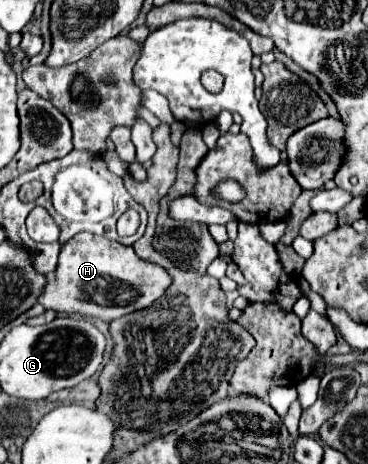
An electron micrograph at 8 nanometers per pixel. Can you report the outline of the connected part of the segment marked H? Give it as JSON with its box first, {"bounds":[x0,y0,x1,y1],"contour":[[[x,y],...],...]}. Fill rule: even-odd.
{"bounds":[39,233,171,321],"contour":[[[77,233],[59,253],[57,269],[47,275],[47,285],[39,303],[45,309],[61,313],[95,315],[107,321],[119,319],[133,311],[149,307],[171,285],[171,275],[161,265],[143,261],[135,255],[131,245],[111,241],[93,233]]]}

